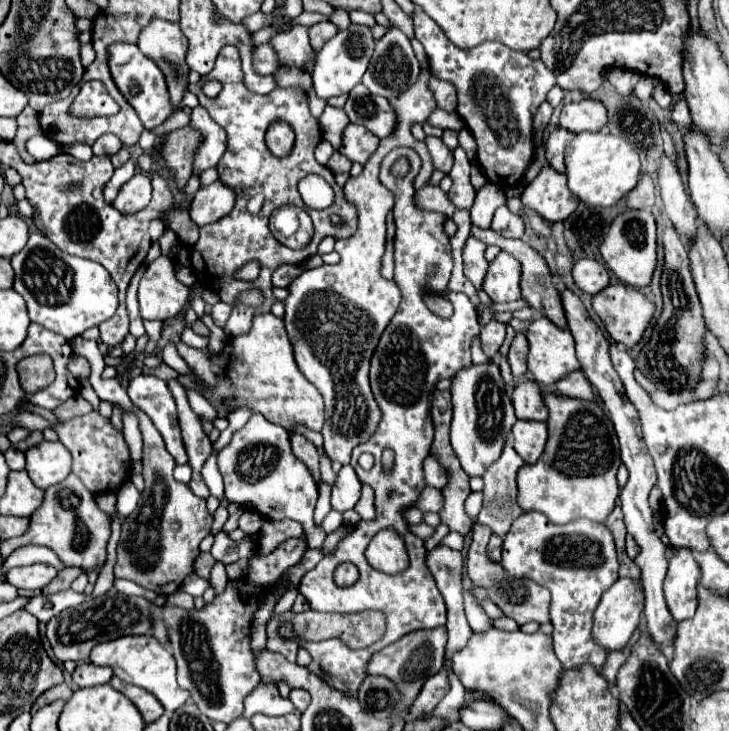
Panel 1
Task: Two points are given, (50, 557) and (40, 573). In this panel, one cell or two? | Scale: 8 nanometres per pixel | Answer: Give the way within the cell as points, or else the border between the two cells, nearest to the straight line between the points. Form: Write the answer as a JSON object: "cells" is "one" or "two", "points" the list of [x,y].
{"cells":"two","points":[[4,574],[12,568],[24,567],[38,562],[51,564],[59,571]]}

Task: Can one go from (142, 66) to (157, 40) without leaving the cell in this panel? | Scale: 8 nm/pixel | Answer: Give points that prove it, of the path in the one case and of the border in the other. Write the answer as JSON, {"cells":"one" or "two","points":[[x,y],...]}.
{"cells":"two","points":[[137,45],[142,54],[151,58],[162,71],[168,87],[173,112]]}

